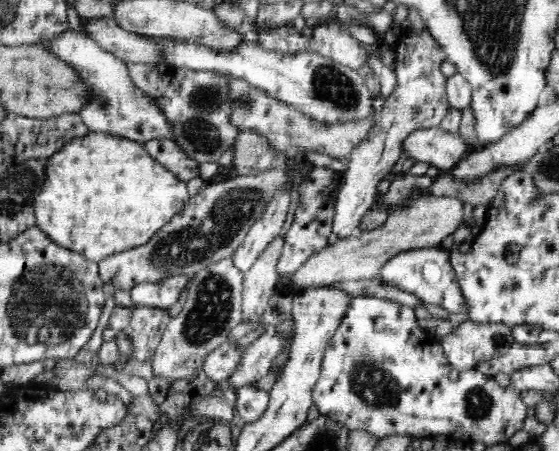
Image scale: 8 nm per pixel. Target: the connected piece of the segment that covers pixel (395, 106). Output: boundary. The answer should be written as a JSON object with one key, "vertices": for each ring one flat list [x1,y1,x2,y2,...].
{"vertices":[[426,28,421,33,416,33,413,30,409,35,403,35,401,40,405,45,406,53,404,63,398,63,398,67,395,68,396,83,394,89,385,100,379,100,377,104,379,110,377,127,366,140,362,141,362,144,353,150,347,161,348,170,342,174,342,182,334,204,334,215,330,222,332,239,348,239,357,233,358,225,378,198,377,185,382,180,392,177,392,167,400,159,400,143,406,139,406,135,416,131,416,129,439,127,451,107,445,90,447,77,440,71,440,65,445,61,445,53,441,50,440,44,426,31]]}

